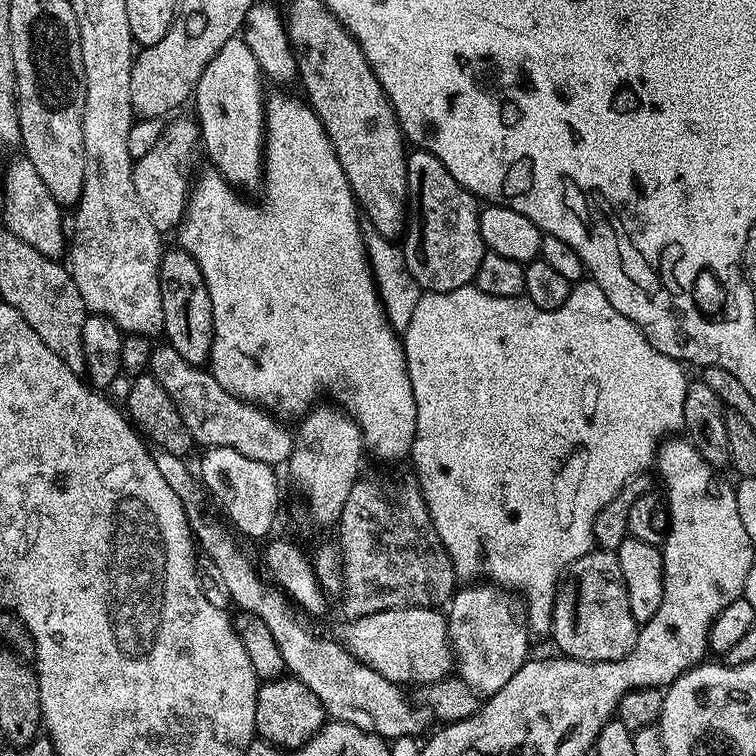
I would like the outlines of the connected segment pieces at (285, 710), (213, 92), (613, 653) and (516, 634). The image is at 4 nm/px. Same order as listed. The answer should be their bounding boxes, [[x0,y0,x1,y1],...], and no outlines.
[[254,678,326,750],[194,51,266,186],[551,550,640,662],[446,584,528,696]]

